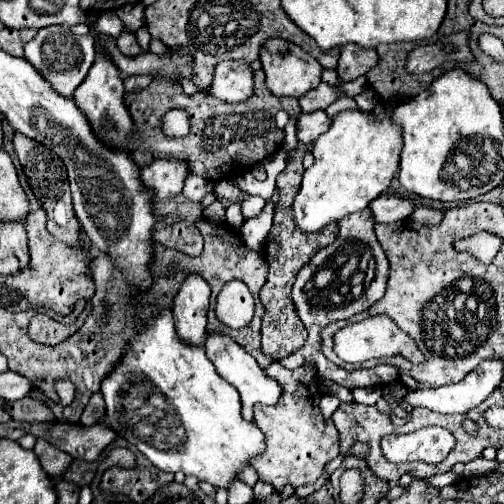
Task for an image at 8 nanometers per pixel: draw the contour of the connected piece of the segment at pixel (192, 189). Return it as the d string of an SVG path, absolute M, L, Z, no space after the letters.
M188 176L188 180L184 180L182 194L192 202L200 202L212 190L214 190L214 182L208 182L208 180L200 178L200 176Z

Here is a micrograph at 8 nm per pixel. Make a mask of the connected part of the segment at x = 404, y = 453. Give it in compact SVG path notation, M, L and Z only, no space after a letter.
M430 426L410 434L388 434L380 442L382 454L388 462L424 460L432 464L442 462L456 444L452 432L438 426Z

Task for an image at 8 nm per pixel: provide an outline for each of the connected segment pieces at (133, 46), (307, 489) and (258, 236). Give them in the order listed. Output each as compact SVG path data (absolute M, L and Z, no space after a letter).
M122 32L122 34L116 38L116 44L118 44L120 52L126 54L126 56L138 56L138 54L142 52L142 48L140 48L138 42L136 42L136 36L130 34L130 32Z
M323 474L318 480L316 480L316 482L314 482L314 484L308 484L298 487L295 490L294 496L298 498L306 498L306 496L309 496L315 491L318 491L322 487L322 485L324 485L328 481L329 481L329 476Z
M268 202L258 216L246 220L246 224L240 228L240 234L244 244L248 244L248 248L260 250L264 246L264 240L268 238L266 234L272 228L272 216L274 216L274 204Z

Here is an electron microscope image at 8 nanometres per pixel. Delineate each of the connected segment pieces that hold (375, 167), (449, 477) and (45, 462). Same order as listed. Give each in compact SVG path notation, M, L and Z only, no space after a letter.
M378 104L374 118L368 112L340 112L332 120L330 130L314 142L314 166L304 172L302 186L292 204L296 228L304 234L320 232L328 224L364 210L376 196L388 190L400 162L400 148L400 128L390 122L390 110Z
M446 472L443 474L435 475L430 478L426 479L426 482L429 483L431 486L440 490L441 488L453 484L456 481L456 475L452 474L452 472Z
M38 440L36 446L34 446L34 452L36 452L36 456L38 456L42 468L44 468L44 470L48 472L48 476L52 476L52 478L62 478L62 474L64 474L64 472L70 468L70 464L72 464L72 458L70 458L66 452L54 448L54 446L48 444L46 440Z

